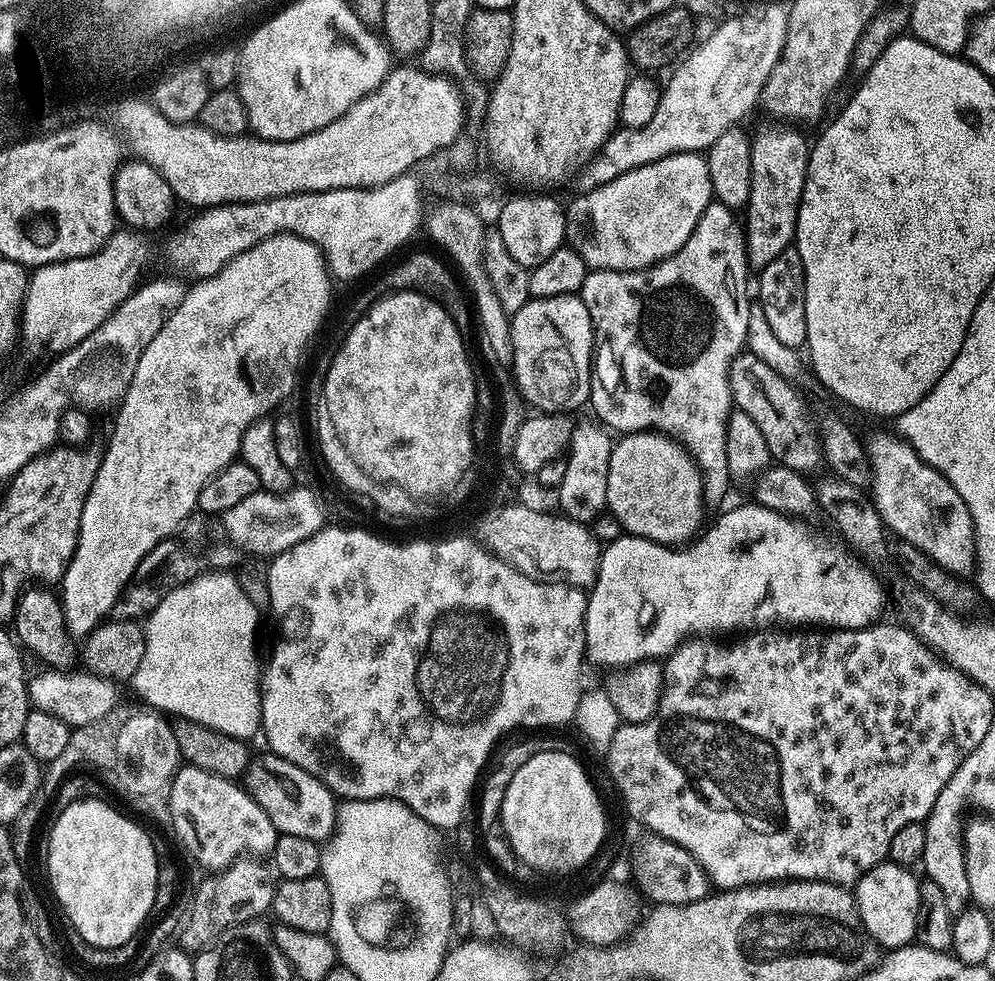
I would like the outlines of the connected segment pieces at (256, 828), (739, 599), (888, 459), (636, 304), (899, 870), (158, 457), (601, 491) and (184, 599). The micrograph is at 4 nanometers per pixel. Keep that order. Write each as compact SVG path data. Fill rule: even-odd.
M181 766L176 769L176 777L170 786L170 802L168 803L170 825L176 831L184 848L201 864L204 870L223 870L229 868L234 861L244 857L264 858L272 853L276 845L276 827L270 822L266 810L254 802L254 798L235 779L217 776L204 769Z
M755 502L744 504L741 508L732 508L724 512L708 529L705 527L698 538L693 539L687 546L677 550L666 544L656 544L641 536L619 536L612 544L607 545L600 553L600 569L596 575L596 582L587 593L588 605L586 606L586 656L589 661L596 664L605 664L608 670L629 664L637 664L640 660L649 658L667 658L680 647L682 641L691 634L716 634L712 632L732 632L735 628L740 630L764 630L776 620L785 620L788 626L827 626L832 630L846 628L869 628L881 619L884 612L884 588L880 580L864 564L859 564L853 553L843 543L835 544L824 536L819 536L808 524L803 524L800 518L792 514L775 512Z
M876 432L866 440L870 499L884 520L885 529L897 532L901 541L913 544L946 571L967 577L967 572L976 568L976 535L962 494L927 464L903 436L892 432Z
M713 202L706 206L702 218L698 218L698 226L686 238L686 242L674 254L664 260L652 264L648 268L639 268L636 272L615 272L614 270L592 270L584 280L578 293L580 300L592 319L594 333L594 371L592 374L592 394L590 408L596 411L595 419L603 422L613 433L627 434L651 430L669 436L678 441L692 455L696 469L704 479L705 505L720 504L728 492L728 459L726 458L726 434L728 433L728 417L733 411L732 391L728 385L728 370L732 359L747 342L747 322L749 321L750 296L748 296L748 280L750 269L747 262L747 250L744 246L744 229L741 221L736 221L737 213L725 204Z
M885 862L883 864L879 864L878 866L874 866L869 870L865 876L861 876L859 880L856 881L854 885L854 895L856 897L856 908L860 912L860 921L864 923L865 932L869 932L872 935L872 939L876 941L877 945L881 949L891 950L893 948L907 948L909 945L913 943L916 939L916 928L920 924L920 880L917 877L912 877L911 871L907 867L904 867L900 864L894 864L891 862Z
M281 234L258 242L253 248L238 254L238 258L234 258L226 266L222 266L222 270L218 270L218 274L207 276L205 280L195 281L191 285L193 288L189 287L185 291L178 310L174 310L174 314L170 314L170 318L166 318L162 330L158 330L158 334L154 334L154 339L150 341L150 346L146 346L146 350L142 350L142 358L134 370L134 378L126 390L124 399L119 401L120 413L116 416L116 425L112 428L108 449L106 447L103 449L100 469L94 478L94 486L86 498L86 506L82 510L78 542L62 581L65 622L73 637L87 637L88 633L100 627L105 617L111 613L120 593L137 575L142 558L146 558L146 554L150 554L150 550L154 550L154 546L158 546L158 542L175 534L177 528L197 511L196 503L202 486L206 486L206 482L210 482L210 478L214 478L214 474L221 472L227 464L231 464L239 457L240 443L248 427L256 420L265 419L271 408L278 407L295 390L296 371L300 368L304 347L311 342L312 335L319 330L320 323L323 322L324 315L328 312L328 303L332 300L331 283L333 284L333 281L330 279L324 253L316 245L300 236Z
M596 422L591 423L578 424L573 429L572 440L568 443L566 452L566 478L562 478L558 489L559 511L569 520L576 520L580 524L587 525L591 525L592 521L601 515L608 506L606 478L614 443L607 427Z
M231 571L222 572L205 572L202 576L195 576L188 584L180 584L174 590L170 590L166 594L166 598L162 598L162 602L158 602L158 606L146 617L144 629L144 653L142 654L142 662L138 662L138 670L130 681L131 687L136 687L136 692L141 701L147 704L149 708L155 708L161 714L169 714L171 717L182 719L192 719L194 722L201 723L202 726L212 727L222 734L233 736L238 740L245 742L251 741L251 736L261 731L262 721L260 718L260 681L262 679L262 660L256 657L256 616L258 609L254 606L254 602L250 602L250 598L246 598L246 594L242 590L239 579Z

